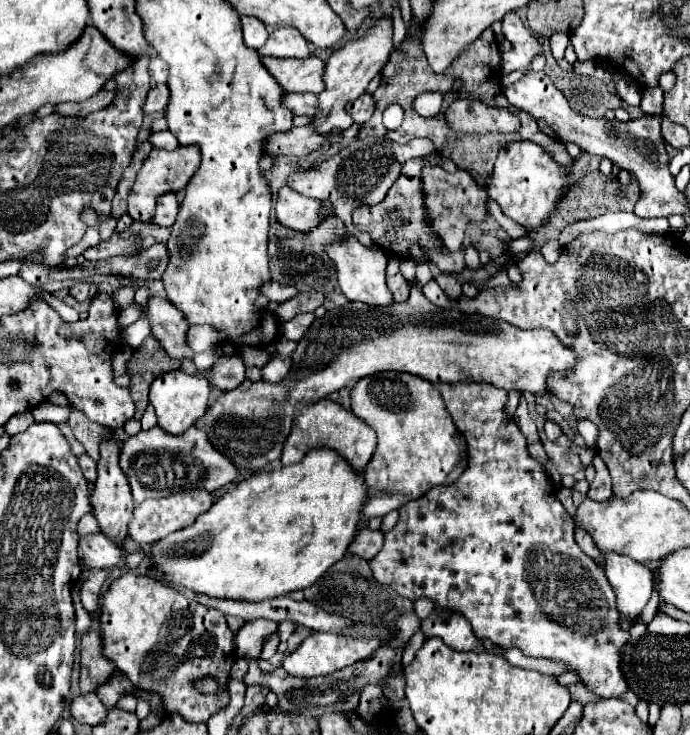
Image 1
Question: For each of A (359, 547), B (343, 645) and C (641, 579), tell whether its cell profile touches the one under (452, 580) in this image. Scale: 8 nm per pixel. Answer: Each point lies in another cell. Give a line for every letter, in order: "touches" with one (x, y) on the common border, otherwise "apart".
A: touches (380, 548)
B: apart
C: touches (612, 591)

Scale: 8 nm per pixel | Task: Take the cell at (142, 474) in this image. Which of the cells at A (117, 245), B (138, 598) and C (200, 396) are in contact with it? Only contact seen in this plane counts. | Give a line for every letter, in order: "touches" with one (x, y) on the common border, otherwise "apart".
A: apart
B: apart
C: touches (172, 432)

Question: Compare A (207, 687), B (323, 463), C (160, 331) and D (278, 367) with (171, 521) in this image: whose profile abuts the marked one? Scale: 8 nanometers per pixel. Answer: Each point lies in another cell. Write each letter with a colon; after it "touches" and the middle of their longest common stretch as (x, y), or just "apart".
A: apart
B: touches (185, 527)
C: apart
D: apart

